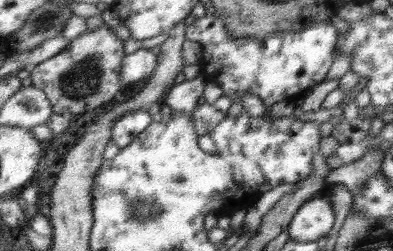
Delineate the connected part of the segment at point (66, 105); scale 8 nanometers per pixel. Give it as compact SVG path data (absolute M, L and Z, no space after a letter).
M107 24L84 32L60 55L31 68L33 85L43 89L56 114L82 115L110 103L124 87L122 66L128 57L126 43Z

